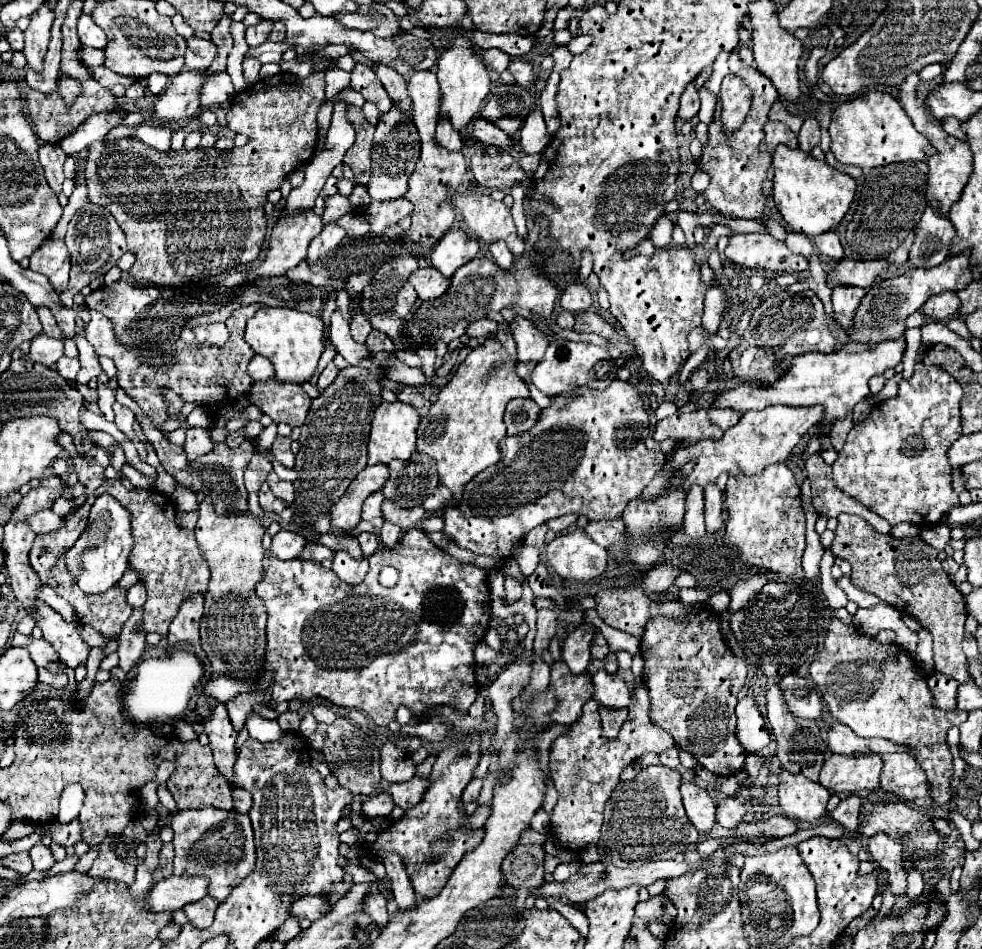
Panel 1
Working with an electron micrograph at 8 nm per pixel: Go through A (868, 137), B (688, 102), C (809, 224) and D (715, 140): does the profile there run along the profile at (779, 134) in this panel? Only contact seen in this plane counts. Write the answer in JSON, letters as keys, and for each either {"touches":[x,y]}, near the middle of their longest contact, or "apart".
{"A":"apart","B":"apart","C":{"touches":[786,146]},"D":{"touches":[762,139]}}

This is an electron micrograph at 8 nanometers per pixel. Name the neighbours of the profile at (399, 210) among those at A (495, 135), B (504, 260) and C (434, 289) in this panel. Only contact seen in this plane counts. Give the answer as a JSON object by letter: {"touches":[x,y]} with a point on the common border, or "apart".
{"A":"apart","B":"apart","C":"apart"}

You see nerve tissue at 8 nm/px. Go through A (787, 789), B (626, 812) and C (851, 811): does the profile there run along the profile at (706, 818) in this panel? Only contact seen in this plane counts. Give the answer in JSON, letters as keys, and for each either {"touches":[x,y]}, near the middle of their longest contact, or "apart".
{"A":"apart","B":{"touches":[685,810]},"C":"apart"}

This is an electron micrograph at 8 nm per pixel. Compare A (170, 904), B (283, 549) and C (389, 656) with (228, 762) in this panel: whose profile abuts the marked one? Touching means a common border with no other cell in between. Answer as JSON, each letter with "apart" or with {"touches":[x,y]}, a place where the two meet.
{"A":"apart","B":"apart","C":{"touches":[212,710]}}

